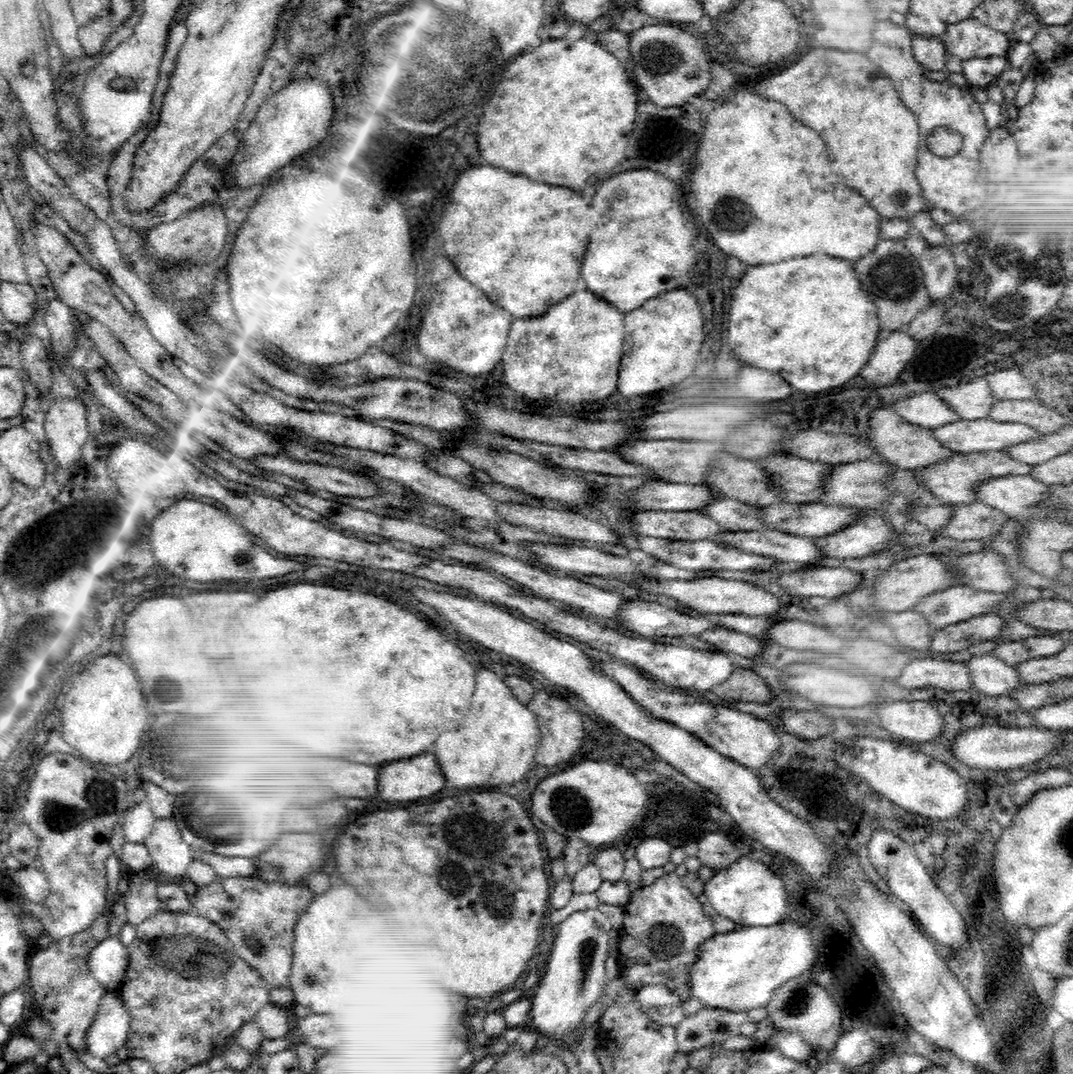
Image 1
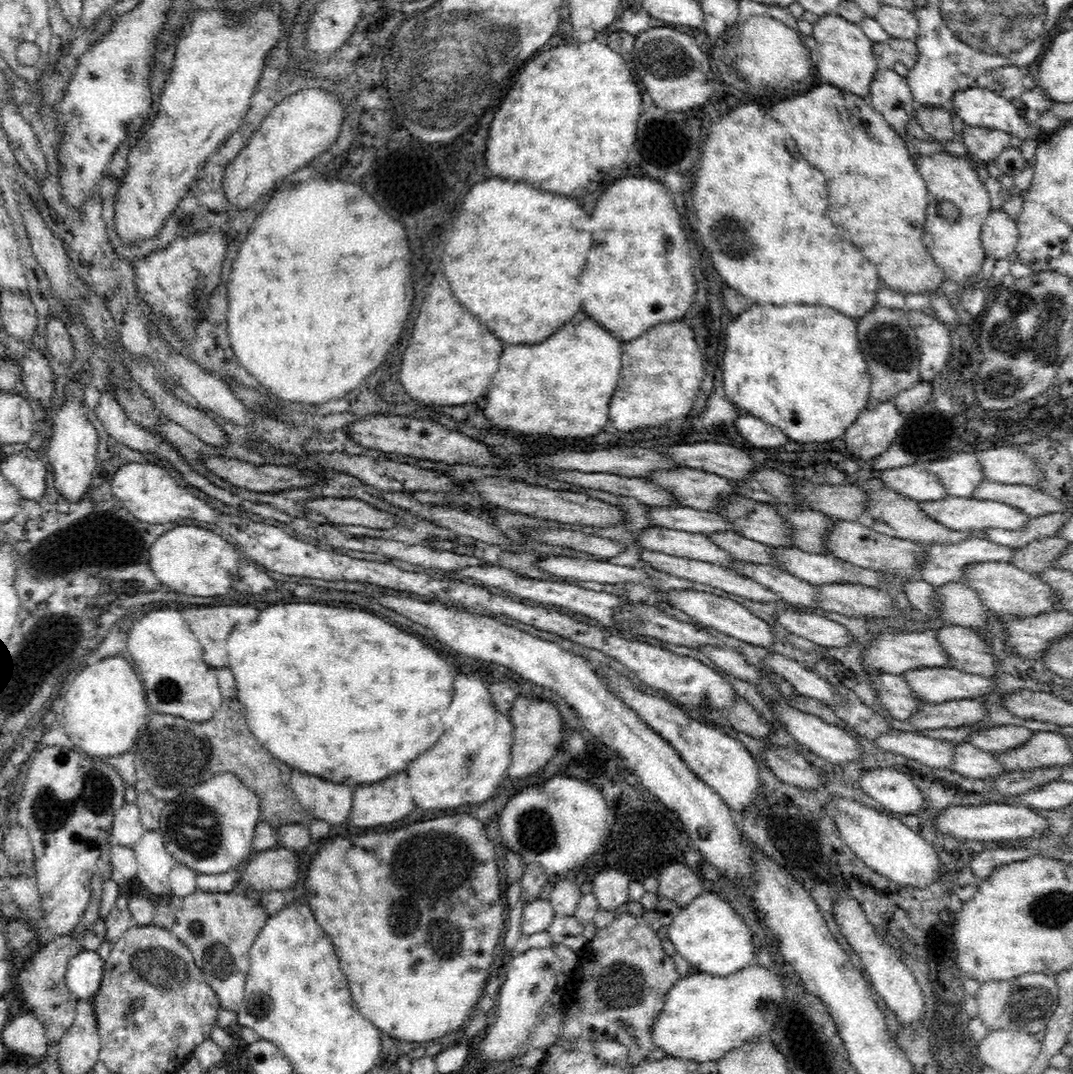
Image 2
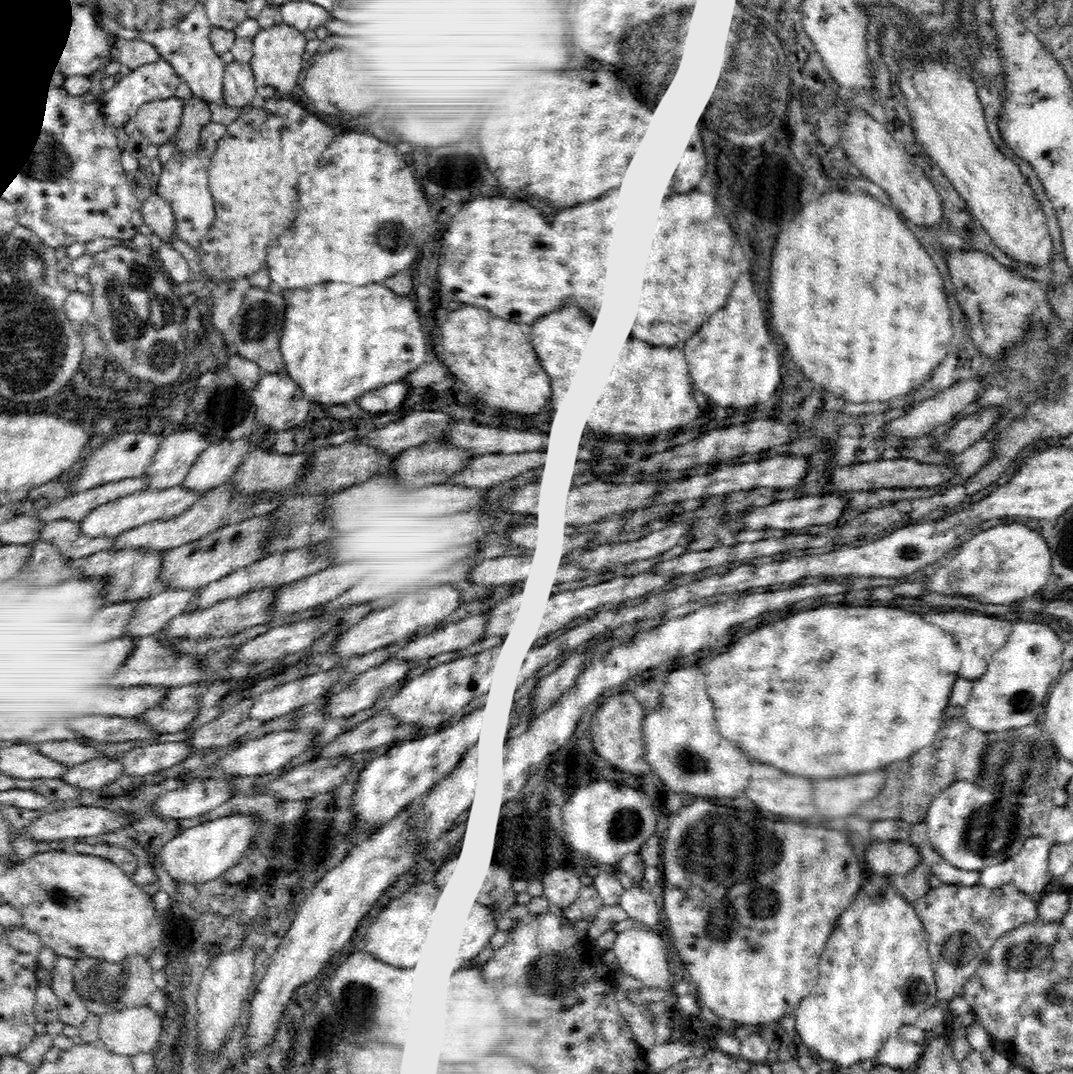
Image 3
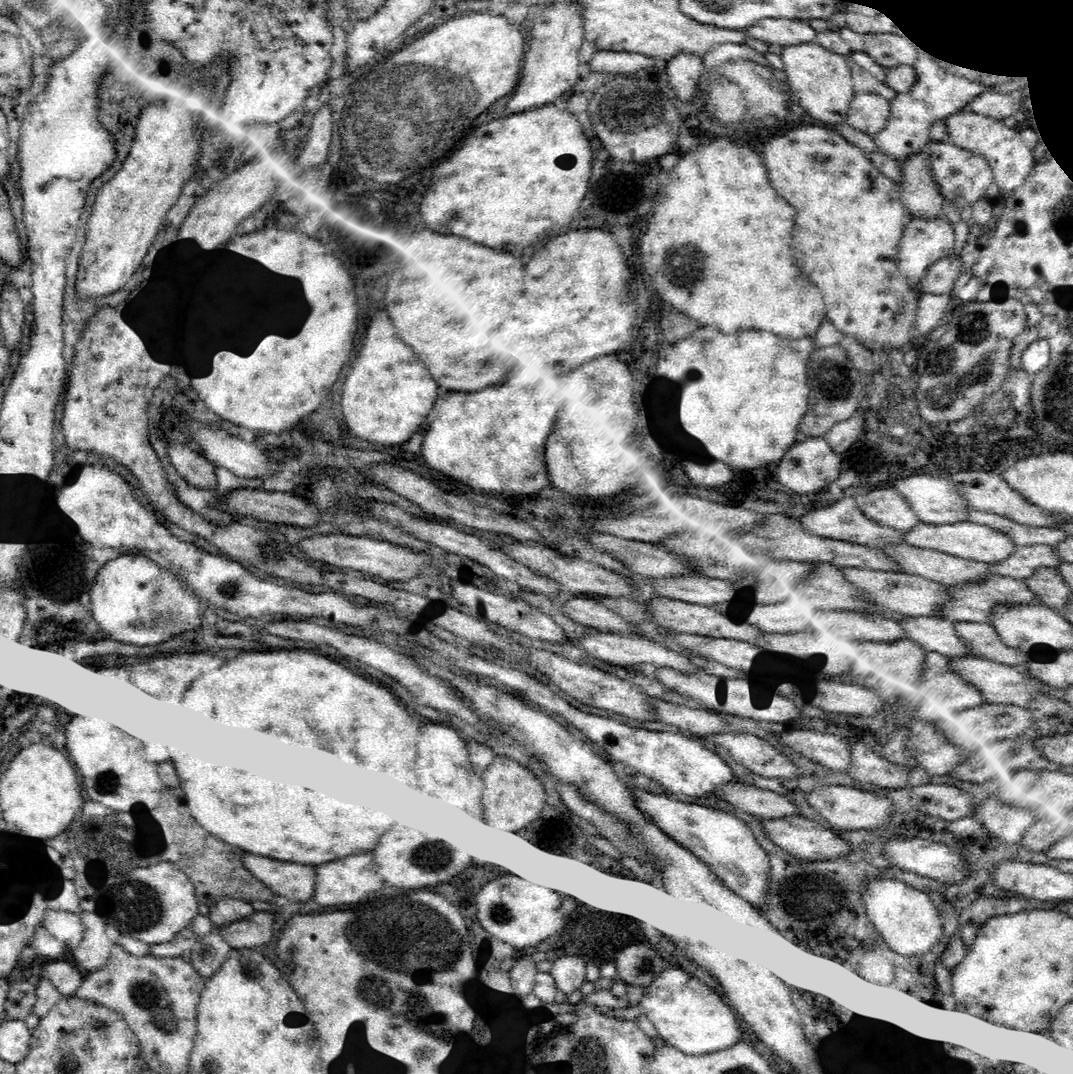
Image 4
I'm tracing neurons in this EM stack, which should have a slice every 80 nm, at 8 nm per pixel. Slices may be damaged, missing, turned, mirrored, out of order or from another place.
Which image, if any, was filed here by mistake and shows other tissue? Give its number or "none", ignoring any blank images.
none

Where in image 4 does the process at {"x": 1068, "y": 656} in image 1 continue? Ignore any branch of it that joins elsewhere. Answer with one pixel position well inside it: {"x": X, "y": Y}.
{"x": 1051, "y": 794}

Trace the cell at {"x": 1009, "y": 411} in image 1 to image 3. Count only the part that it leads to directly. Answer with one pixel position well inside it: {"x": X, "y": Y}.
{"x": 81, "y": 506}

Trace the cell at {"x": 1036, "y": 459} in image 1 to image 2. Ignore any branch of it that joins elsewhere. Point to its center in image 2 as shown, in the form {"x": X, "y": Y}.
{"x": 1045, "y": 525}

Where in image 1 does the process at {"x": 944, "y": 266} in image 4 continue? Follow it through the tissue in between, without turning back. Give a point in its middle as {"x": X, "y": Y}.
{"x": 1000, "y": 156}

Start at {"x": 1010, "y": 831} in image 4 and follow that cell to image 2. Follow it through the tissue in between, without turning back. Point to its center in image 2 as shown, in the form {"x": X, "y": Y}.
{"x": 968, "y": 761}

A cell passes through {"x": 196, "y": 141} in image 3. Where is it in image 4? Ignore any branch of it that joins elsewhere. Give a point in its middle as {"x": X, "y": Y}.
{"x": 921, "y": 198}

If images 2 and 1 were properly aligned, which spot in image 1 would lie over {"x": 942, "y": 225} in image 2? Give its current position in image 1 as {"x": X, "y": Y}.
{"x": 939, "y": 156}

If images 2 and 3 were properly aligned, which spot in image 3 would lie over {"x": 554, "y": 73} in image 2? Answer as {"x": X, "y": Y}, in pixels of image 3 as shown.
{"x": 579, "y": 91}

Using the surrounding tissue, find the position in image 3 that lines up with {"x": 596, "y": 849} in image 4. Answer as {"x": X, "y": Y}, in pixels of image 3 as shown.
{"x": 534, "y": 789}

